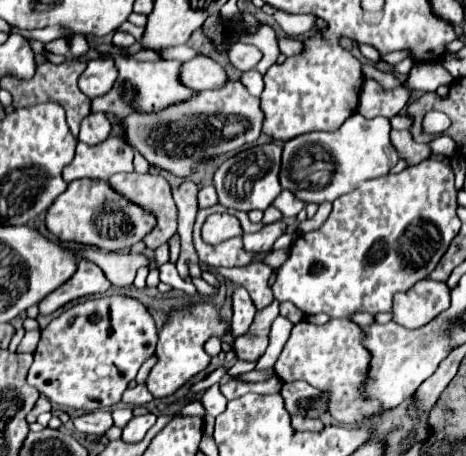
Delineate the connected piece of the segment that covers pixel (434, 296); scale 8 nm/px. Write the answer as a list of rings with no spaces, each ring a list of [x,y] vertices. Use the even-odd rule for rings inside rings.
[[[422,279],[408,291],[394,297],[394,321],[408,329],[418,329],[430,323],[438,313],[448,309],[450,289],[442,281]]]

